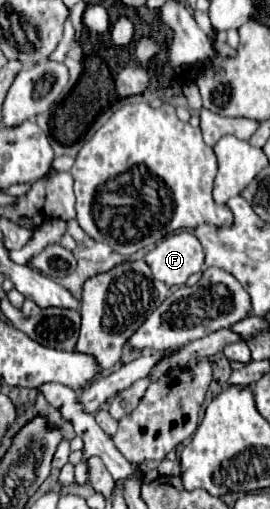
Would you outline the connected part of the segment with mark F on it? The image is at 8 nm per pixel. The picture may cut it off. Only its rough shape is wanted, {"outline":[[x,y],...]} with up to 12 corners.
{"outline":[[183,230],[145,262],[157,280],[181,286],[203,270],[201,242]]}

